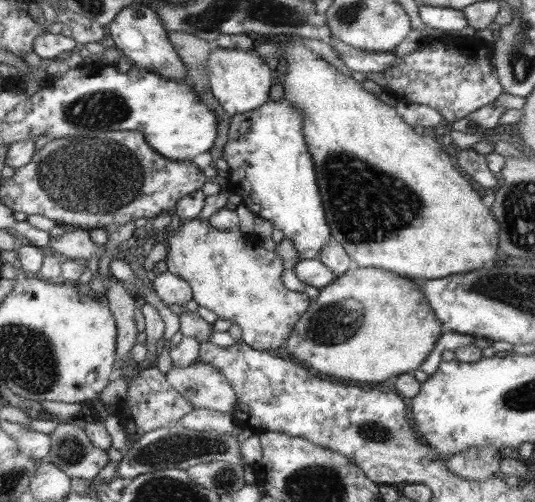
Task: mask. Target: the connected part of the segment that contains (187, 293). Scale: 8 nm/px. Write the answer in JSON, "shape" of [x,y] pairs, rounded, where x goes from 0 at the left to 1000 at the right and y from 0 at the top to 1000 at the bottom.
{"shape":[[[288,542],[282,548],[280,566],[295,594],[312,610],[318,606],[344,608],[361,598],[357,570],[342,554],[325,550],[320,542]]]}

